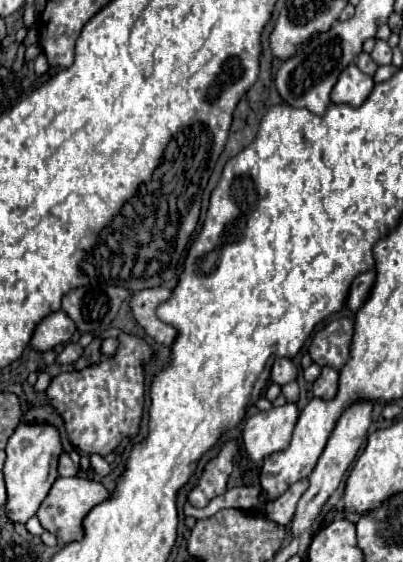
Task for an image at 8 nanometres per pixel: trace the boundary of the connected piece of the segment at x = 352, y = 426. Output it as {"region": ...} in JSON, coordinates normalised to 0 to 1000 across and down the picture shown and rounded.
{"region":[[[921,717],[871,721],[871,724],[846,738],[846,746],[836,749],[836,756],[831,756],[831,763],[826,763],[826,770],[821,770],[821,778],[816,778],[816,785],[811,785],[811,792],[806,792],[801,810],[792,813],[792,820],[787,820],[787,827],[782,827],[772,849],[767,849],[767,867],[762,867],[762,874],[747,881],[747,888],[742,888],[742,895],[737,895],[732,916],[727,916],[727,923],[722,923],[722,952],[727,952],[727,956],[737,956],[737,952],[747,952],[747,948],[777,941],[777,931],[782,931],[782,923],[792,920],[797,902],[811,895],[816,881],[836,870],[836,863],[841,863],[841,856],[851,852],[856,838],[866,835],[866,827],[871,827],[876,817],[886,813],[886,802],[891,802],[891,795],[896,795],[896,788],[901,788],[901,781],[906,781],[906,774],[911,774],[916,753],[921,753],[921,728],[926,728]]]}

